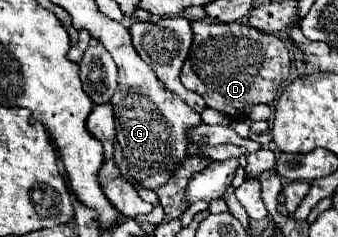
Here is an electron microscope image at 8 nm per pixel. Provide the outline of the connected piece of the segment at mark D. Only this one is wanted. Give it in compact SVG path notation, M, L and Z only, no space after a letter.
M195 20L191 26L195 38L189 58L183 64L181 82L205 98L209 108L241 120L249 116L255 104L271 104L277 98L277 92L291 70L289 50L283 40L273 34L261 34L245 22L217 24L209 20Z

